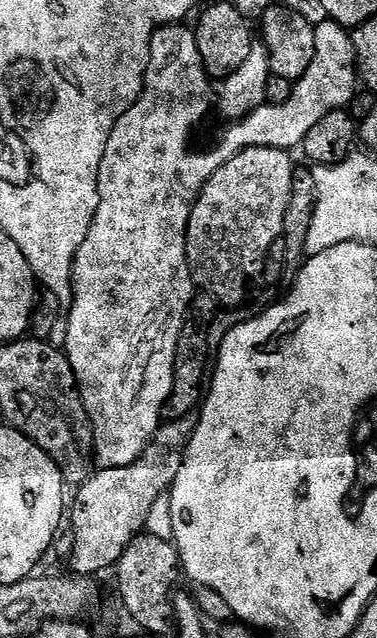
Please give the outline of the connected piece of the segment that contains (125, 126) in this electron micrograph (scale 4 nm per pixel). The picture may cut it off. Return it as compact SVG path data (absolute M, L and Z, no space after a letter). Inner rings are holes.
M325 19L322 24L315 27L315 58L311 58L311 66L307 66L307 74L303 74L301 79L293 85L293 93L287 102L277 107L262 106L256 108L242 120L230 123L229 129L217 140L214 148L205 148L202 152L193 149L193 131L204 122L209 116L209 107L212 109L215 104L215 88L211 83L210 77L199 74L199 61L197 58L197 33L192 27L185 28L184 23L165 24L157 29L156 34L151 38L149 47L149 61L147 62L147 74L145 75L145 85L141 91L141 97L119 118L115 130L111 130L111 138L107 138L107 150L103 150L103 162L99 166L99 206L95 218L91 222L91 230L87 230L87 238L83 246L75 254L73 263L73 302L67 311L69 314L69 327L67 329L67 342L63 349L71 362L71 370L77 379L77 389L81 392L81 397L85 403L85 409L89 415L89 421L93 427L93 450L95 464L98 469L118 468L119 466L131 466L143 454L143 450L157 434L157 429L163 423L163 413L165 403L173 389L173 363L175 362L175 350L179 342L181 325L185 322L185 313L189 311L190 304L195 299L195 289L193 279L189 277L189 263L187 262L187 250L185 249L185 235L187 226L191 218L191 210L203 190L203 186L215 174L215 170L222 168L235 154L239 154L248 148L283 148L293 150L301 146L307 134L313 126L318 125L319 120L330 111L348 109L352 105L359 92L359 77L357 74L357 55L350 29L344 28L342 24L337 24L334 20Z

